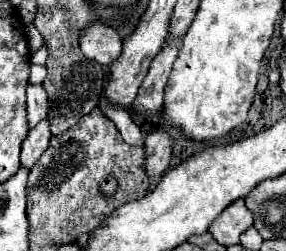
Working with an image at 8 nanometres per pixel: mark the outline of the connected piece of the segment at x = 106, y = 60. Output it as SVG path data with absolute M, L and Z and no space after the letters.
M95 22L95 24L91 24L91 28L83 30L79 44L87 58L91 58L99 64L105 64L105 66L115 62L123 50L121 34L115 28L101 24L101 22Z

